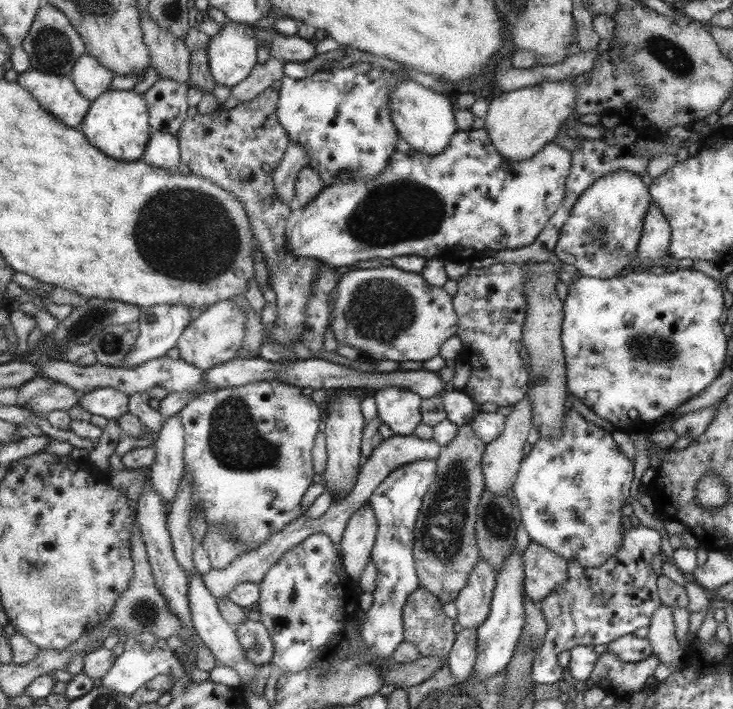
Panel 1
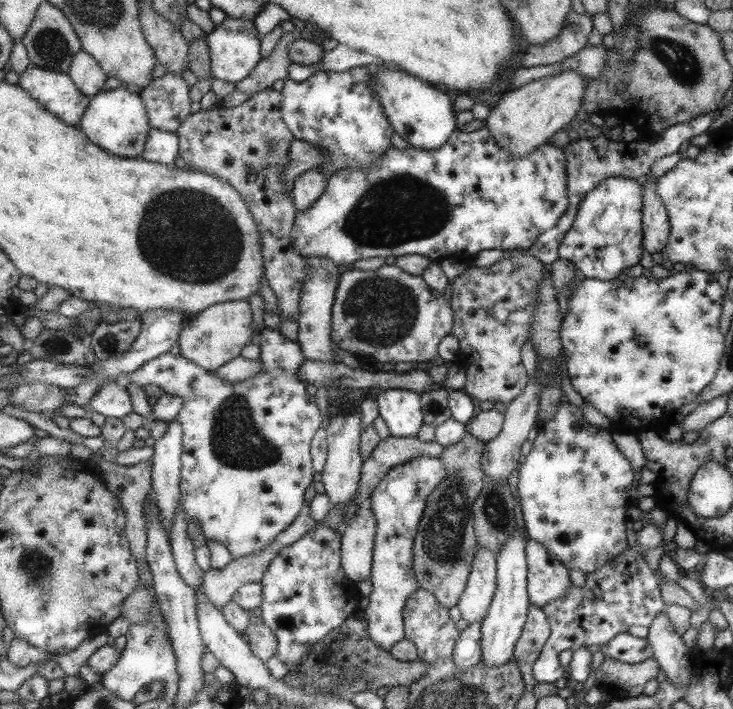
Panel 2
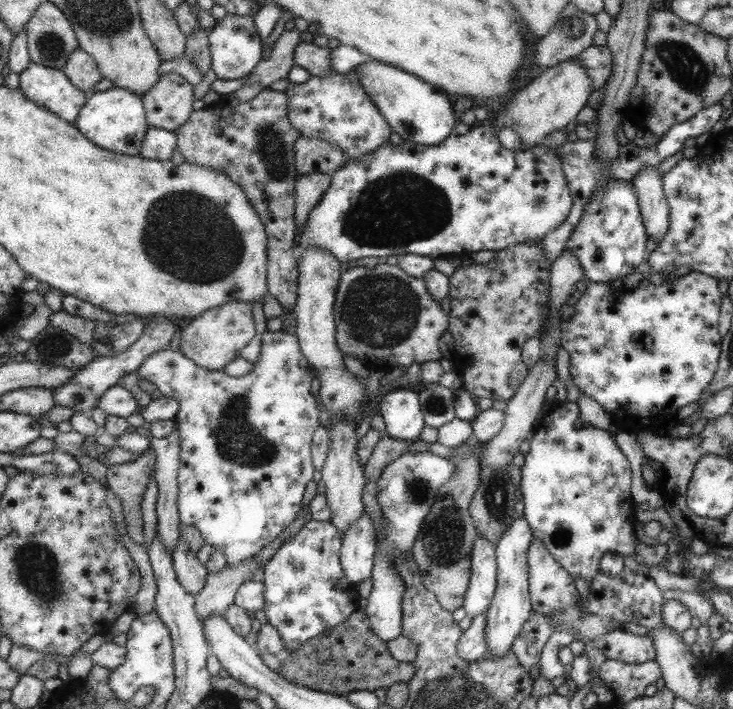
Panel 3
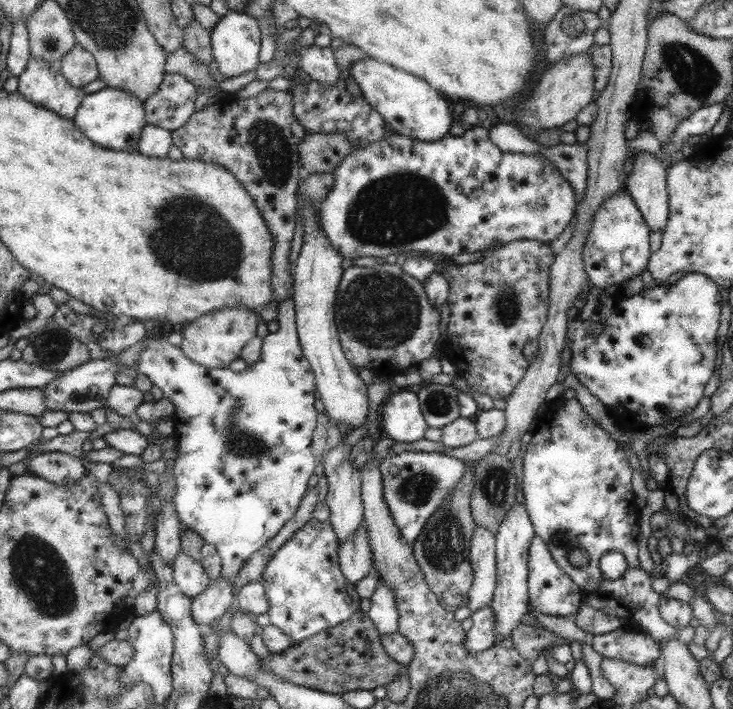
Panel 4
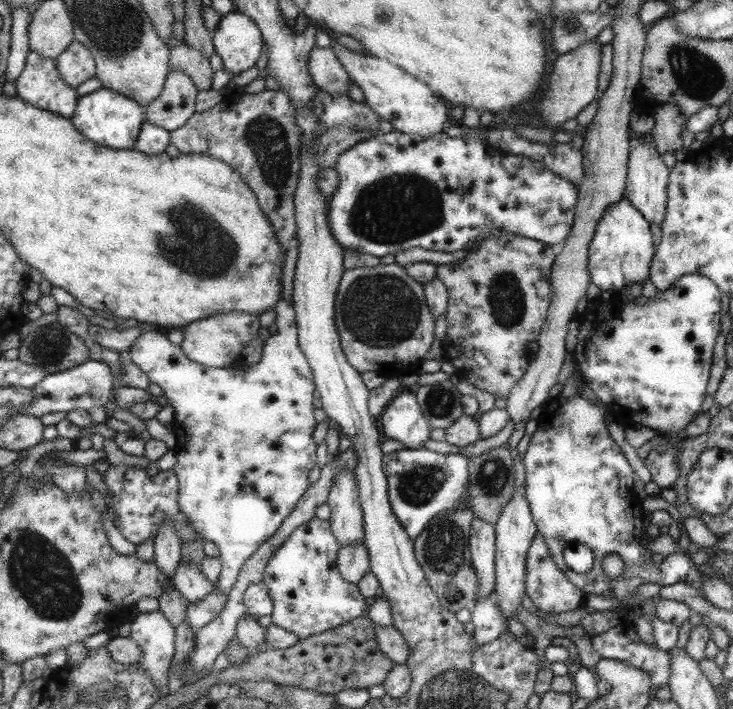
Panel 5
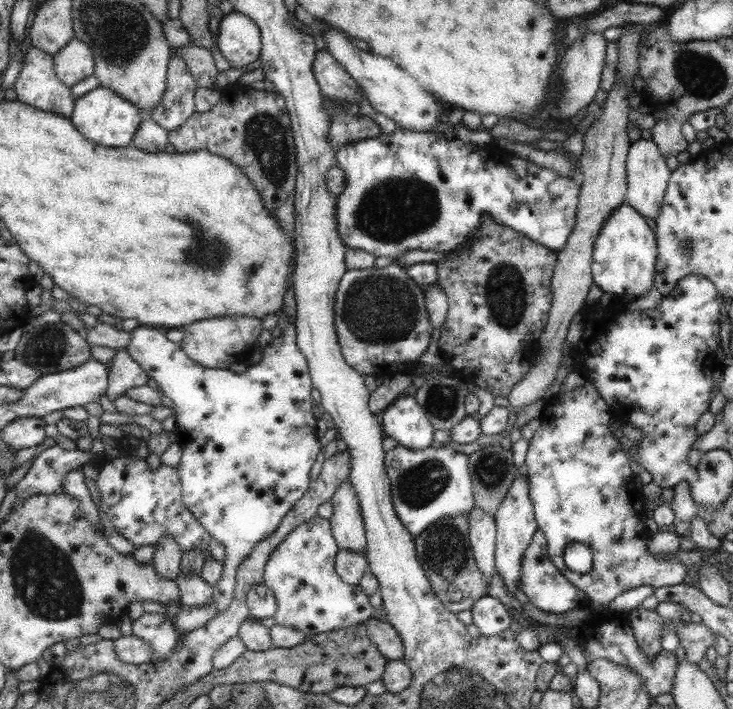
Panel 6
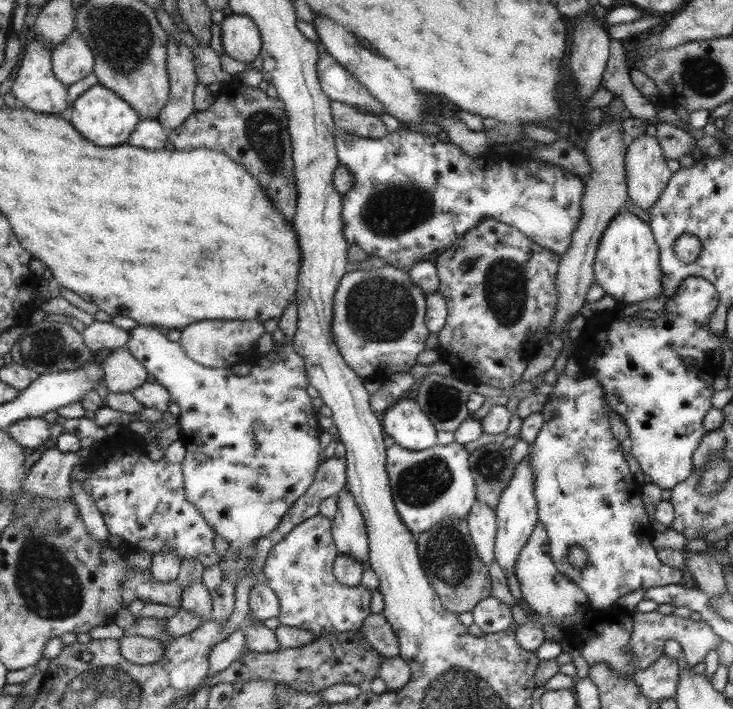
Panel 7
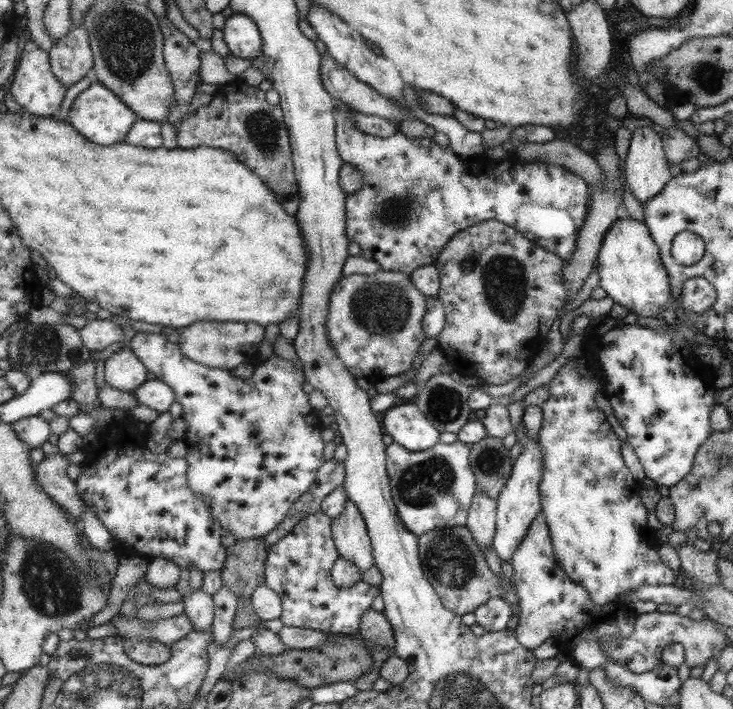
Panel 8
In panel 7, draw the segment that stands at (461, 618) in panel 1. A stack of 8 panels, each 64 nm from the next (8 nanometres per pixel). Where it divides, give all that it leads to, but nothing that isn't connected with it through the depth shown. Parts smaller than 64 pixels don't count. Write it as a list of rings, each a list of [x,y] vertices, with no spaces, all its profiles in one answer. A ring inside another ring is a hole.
[[[475,501],[470,516],[464,518],[469,528],[475,552],[486,568],[494,562],[494,537],[497,532],[497,514],[487,504]]]

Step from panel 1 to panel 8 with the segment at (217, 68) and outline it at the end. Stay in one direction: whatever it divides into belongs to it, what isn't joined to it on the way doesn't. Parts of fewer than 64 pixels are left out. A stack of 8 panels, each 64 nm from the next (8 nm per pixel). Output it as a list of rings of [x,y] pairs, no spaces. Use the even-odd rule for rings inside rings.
[[[232,13],[224,18],[222,38],[229,54],[253,60],[261,54],[262,38],[258,25],[250,17]]]

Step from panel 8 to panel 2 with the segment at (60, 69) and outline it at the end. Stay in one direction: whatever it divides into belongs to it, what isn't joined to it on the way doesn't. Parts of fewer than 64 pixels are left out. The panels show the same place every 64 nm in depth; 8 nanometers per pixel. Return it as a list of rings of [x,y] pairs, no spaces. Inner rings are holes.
[[[79,51],[73,58],[70,70],[66,73],[74,81],[76,88],[88,98],[99,94],[108,77],[98,61],[85,51]]]

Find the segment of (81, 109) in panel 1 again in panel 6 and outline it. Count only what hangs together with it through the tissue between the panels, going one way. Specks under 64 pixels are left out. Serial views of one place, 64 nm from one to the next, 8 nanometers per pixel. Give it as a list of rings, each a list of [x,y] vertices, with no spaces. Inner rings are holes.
[[[31,46],[27,50],[23,70],[13,89],[16,98],[25,104],[62,117],[73,114],[70,87],[59,80],[54,56],[39,48]]]

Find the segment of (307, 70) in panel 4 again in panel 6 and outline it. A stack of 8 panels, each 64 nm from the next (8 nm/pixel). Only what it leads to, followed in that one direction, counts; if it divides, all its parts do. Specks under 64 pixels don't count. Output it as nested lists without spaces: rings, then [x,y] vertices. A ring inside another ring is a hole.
[[[325,49],[315,55],[313,71],[322,96],[327,99],[358,104],[364,96],[361,87]]]

